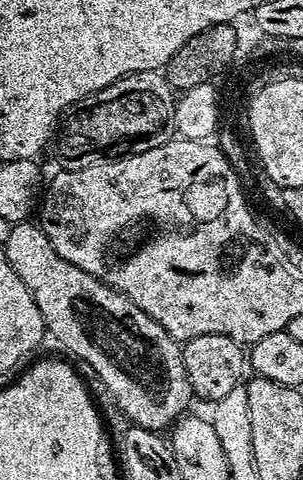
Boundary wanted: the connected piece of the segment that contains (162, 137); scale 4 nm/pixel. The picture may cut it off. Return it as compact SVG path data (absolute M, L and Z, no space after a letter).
M139 70L136 74L127 74L124 78L114 80L114 84L70 104L60 115L54 130L54 146L56 142L59 169L77 170L92 162L103 162L105 158L123 158L125 154L137 154L150 148L158 148L158 144L166 144L173 137L172 121L175 111L174 91L168 85L163 73Z

